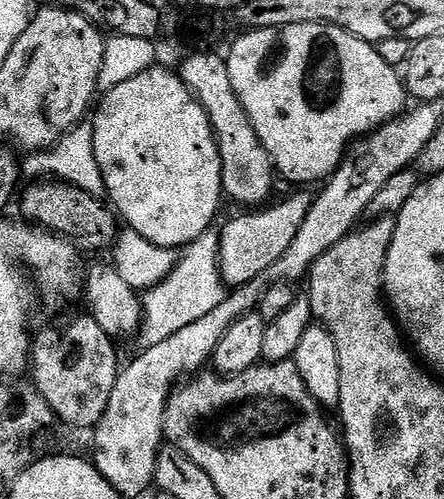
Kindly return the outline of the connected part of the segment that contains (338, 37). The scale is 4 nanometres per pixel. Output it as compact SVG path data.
M303 24L302 26L286 26L285 28L274 30L258 30L257 32L245 32L237 35L237 40L233 42L232 49L226 52L228 69L230 70L230 82L234 84L234 94L242 102L246 114L250 118L250 126L258 134L266 154L272 159L272 167L277 173L280 172L288 180L293 180L296 184L312 184L315 180L319 182L327 181L328 177L344 163L346 151L344 147L351 142L355 136L364 138L373 130L380 127L381 124L387 124L395 116L401 115L405 111L406 93L404 90L404 81L401 73L393 65L382 58L379 47L374 44L368 44L362 38L354 38L354 34L346 34L346 30L338 30L338 26L326 26L325 24Z

